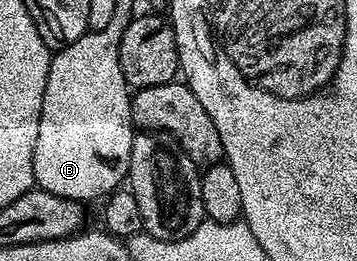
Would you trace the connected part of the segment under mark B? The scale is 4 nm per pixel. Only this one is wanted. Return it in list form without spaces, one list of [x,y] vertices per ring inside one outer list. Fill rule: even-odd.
[[[88,34],[52,55],[49,78],[45,82],[45,98],[41,106],[41,122],[37,130],[37,146],[33,150],[35,183],[49,194],[80,202],[106,198],[127,180],[131,147],[136,129],[131,122],[132,93],[119,74],[119,40],[109,34]]]

